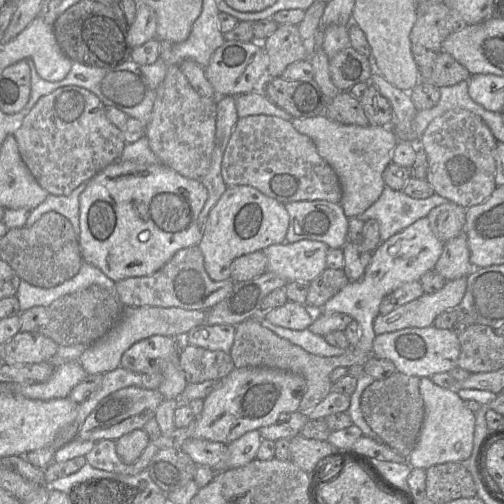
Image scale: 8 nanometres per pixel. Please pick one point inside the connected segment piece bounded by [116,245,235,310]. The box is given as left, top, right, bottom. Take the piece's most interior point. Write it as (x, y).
(183, 282)

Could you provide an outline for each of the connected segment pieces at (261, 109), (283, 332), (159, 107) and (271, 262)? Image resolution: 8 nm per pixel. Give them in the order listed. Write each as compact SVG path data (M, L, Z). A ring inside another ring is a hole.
M265 79L259 83L257 90L235 97L236 110L239 118L252 115L268 115L292 122L290 114L272 104L265 97Z
M258 311L252 319L257 320L262 326L268 328L281 338L284 338L315 355L325 357L338 356L342 355L347 350L331 346L325 341L323 336L312 333L308 328L304 330L292 330L276 326L264 317L264 312L260 314Z
M169 65L163 81L157 88L152 115L146 127L146 137L152 152L160 162L184 177L200 180L210 166L215 146L217 99L200 96L180 70L180 65Z
M321 241L284 242L270 245L262 251L268 259L267 271L276 273L288 282L310 283L327 268L329 247Z

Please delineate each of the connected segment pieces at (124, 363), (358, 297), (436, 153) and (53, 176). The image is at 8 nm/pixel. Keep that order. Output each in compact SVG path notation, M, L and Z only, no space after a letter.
M153 335L142 339L124 352L120 367L144 374L161 373L164 379L158 390L164 399L179 399L188 384L180 367L180 338Z
M428 218L418 219L380 243L372 252L364 275L357 281L349 282L319 309L319 313L344 313L351 316L361 327L361 337L356 346L350 347L357 347L365 353L372 353L373 341L376 337L373 322L380 314L379 306L382 299L402 285L418 281L423 274L433 270L443 248L444 243L433 233Z
M465 109L449 110L432 120L417 142L417 147L423 148L427 155L425 179L436 194L459 206L469 208L480 204L497 187L494 158L496 144L491 130L478 115Z
M65 86L41 97L13 134L20 156L37 182L51 195L68 196L79 185L89 182L103 169L119 160L126 145L122 131L105 115L100 99L85 88Z

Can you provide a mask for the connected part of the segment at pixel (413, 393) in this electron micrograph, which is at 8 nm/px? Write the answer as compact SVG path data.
M395 372L386 379L374 380L363 391L360 408L369 427L391 449L408 458L414 449L424 421L424 402L420 394L420 378Z

